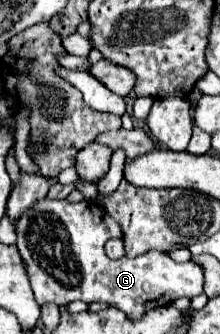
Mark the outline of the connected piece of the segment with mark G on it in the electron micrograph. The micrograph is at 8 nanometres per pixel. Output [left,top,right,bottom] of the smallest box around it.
[16,198,204,318]

